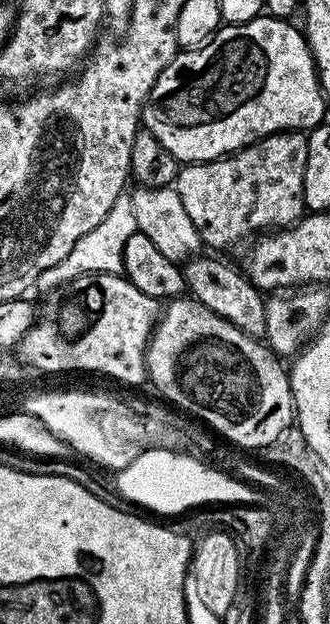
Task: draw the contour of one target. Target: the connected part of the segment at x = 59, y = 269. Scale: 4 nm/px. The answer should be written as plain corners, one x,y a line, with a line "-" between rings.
130,193
120,194
115,204
111,206
111,211
107,216
96,225
91,232
76,241
75,247
63,258
57,265
47,268
47,271
41,272
40,276
34,282
34,287
41,294
46,294
54,287
77,278
81,274
118,274
124,271
123,249
125,249
127,240
135,233
138,233
135,214
132,210
132,198

